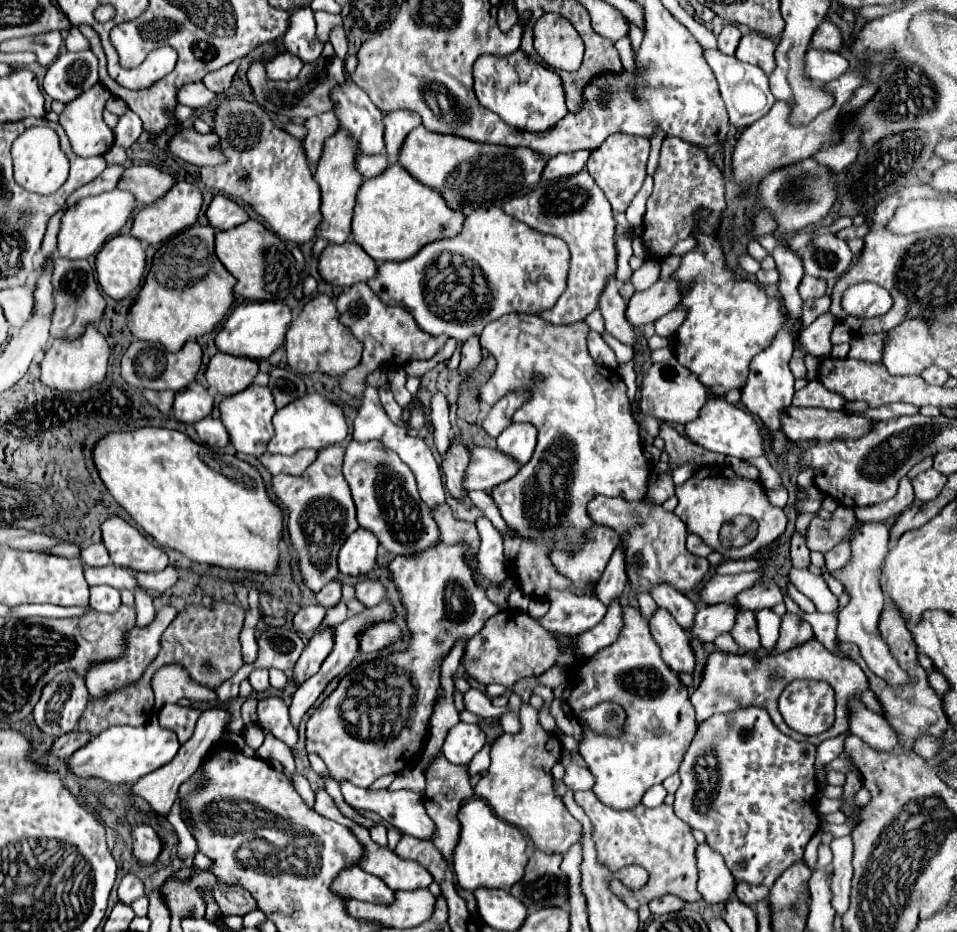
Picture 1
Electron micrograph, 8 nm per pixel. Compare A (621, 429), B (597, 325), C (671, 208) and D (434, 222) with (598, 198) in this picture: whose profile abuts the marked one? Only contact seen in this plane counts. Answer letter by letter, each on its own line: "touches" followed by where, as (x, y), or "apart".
A: touches (556, 325)
B: touches (591, 313)
C: apart
D: apart

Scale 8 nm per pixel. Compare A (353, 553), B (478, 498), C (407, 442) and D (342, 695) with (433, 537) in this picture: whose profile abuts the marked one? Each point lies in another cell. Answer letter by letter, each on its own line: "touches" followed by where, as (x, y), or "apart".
A: touches (372, 534)
B: apart
C: touches (412, 472)
D: touches (416, 551)

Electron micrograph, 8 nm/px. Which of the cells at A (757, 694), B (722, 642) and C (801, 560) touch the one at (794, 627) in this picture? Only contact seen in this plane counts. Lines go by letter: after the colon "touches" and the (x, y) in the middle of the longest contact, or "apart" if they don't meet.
A: touches (792, 647)
B: apart
C: apart

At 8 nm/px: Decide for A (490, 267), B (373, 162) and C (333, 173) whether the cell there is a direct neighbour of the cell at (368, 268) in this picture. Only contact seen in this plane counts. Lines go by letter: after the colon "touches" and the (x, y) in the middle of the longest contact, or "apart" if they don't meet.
A: touches (375, 272)
B: apart
C: touches (339, 243)

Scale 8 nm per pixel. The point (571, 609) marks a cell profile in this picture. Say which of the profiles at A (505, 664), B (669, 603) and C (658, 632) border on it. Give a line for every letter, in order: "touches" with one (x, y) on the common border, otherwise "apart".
A: touches (545, 628)
B: apart
C: apart

